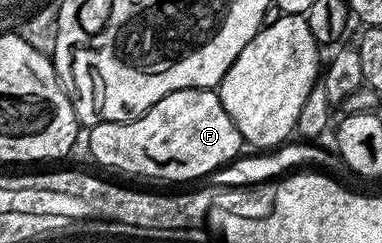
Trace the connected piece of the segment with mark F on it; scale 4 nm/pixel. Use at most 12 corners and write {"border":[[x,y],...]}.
{"border":[[218,91],[90,125],[103,168],[199,180],[244,151]]}

